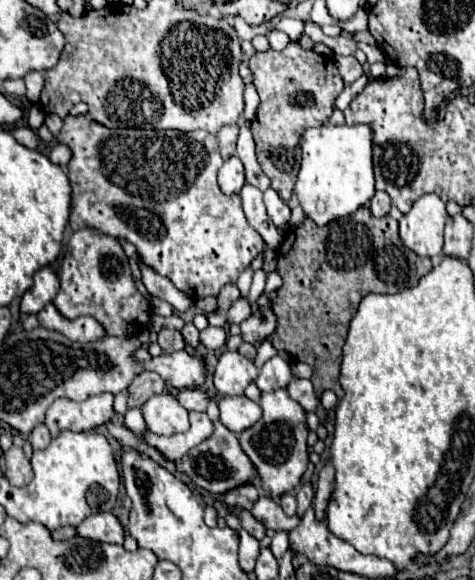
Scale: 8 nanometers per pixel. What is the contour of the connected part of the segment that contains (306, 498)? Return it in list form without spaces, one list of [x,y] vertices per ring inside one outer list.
[[[310,482],[302,484],[302,488],[298,490],[296,498],[298,498],[298,510],[296,510],[296,514],[298,514],[298,516],[302,516],[302,514],[304,514],[304,512],[312,506],[312,500],[314,500],[314,490],[312,490],[312,484],[310,484]]]

